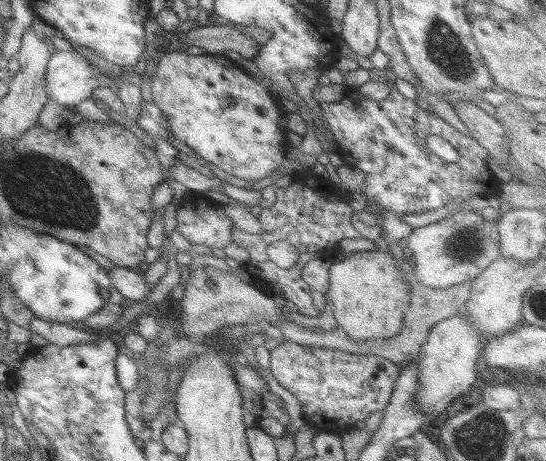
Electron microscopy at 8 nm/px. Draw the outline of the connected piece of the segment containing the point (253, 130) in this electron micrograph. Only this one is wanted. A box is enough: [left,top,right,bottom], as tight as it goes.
[150,52,285,182]

